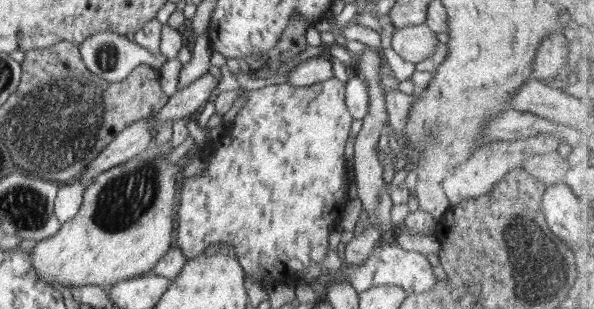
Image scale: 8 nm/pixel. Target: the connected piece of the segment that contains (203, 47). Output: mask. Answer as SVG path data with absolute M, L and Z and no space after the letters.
M207 33L198 35L192 50L191 59L180 71L177 90L186 88L189 84L208 73L212 51Z

